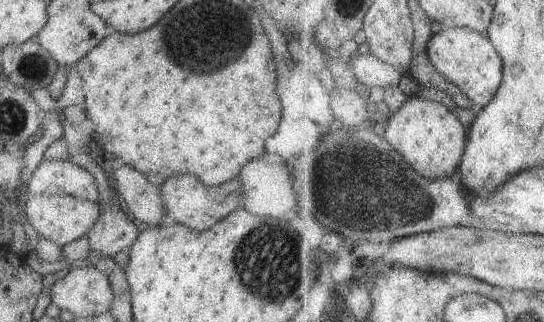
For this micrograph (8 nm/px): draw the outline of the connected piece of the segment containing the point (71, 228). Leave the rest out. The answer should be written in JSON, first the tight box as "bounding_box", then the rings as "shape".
{"bounding_box":[25,195,101,248],"shape":[[[32,195],[26,203],[25,213],[39,236],[49,239],[62,248],[66,243],[71,243],[91,233],[97,219],[101,217],[101,207],[99,207],[99,202],[83,200],[79,197]]]}

